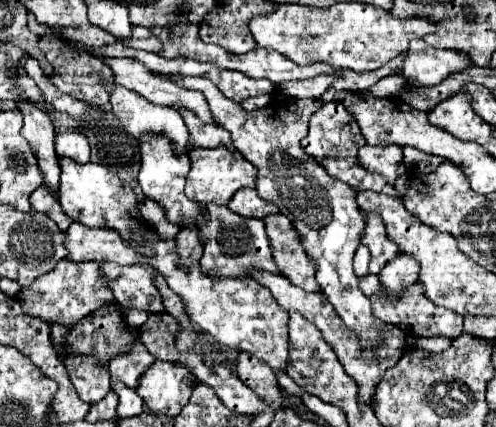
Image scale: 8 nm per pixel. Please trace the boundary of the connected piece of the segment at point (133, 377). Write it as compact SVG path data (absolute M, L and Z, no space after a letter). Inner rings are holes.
M136 340L134 350L126 352L126 356L118 356L110 362L108 370L110 370L110 384L114 386L116 382L122 382L126 386L132 386L134 390L140 384L142 374L154 364L154 356L146 350L144 344L140 344L140 340Z

